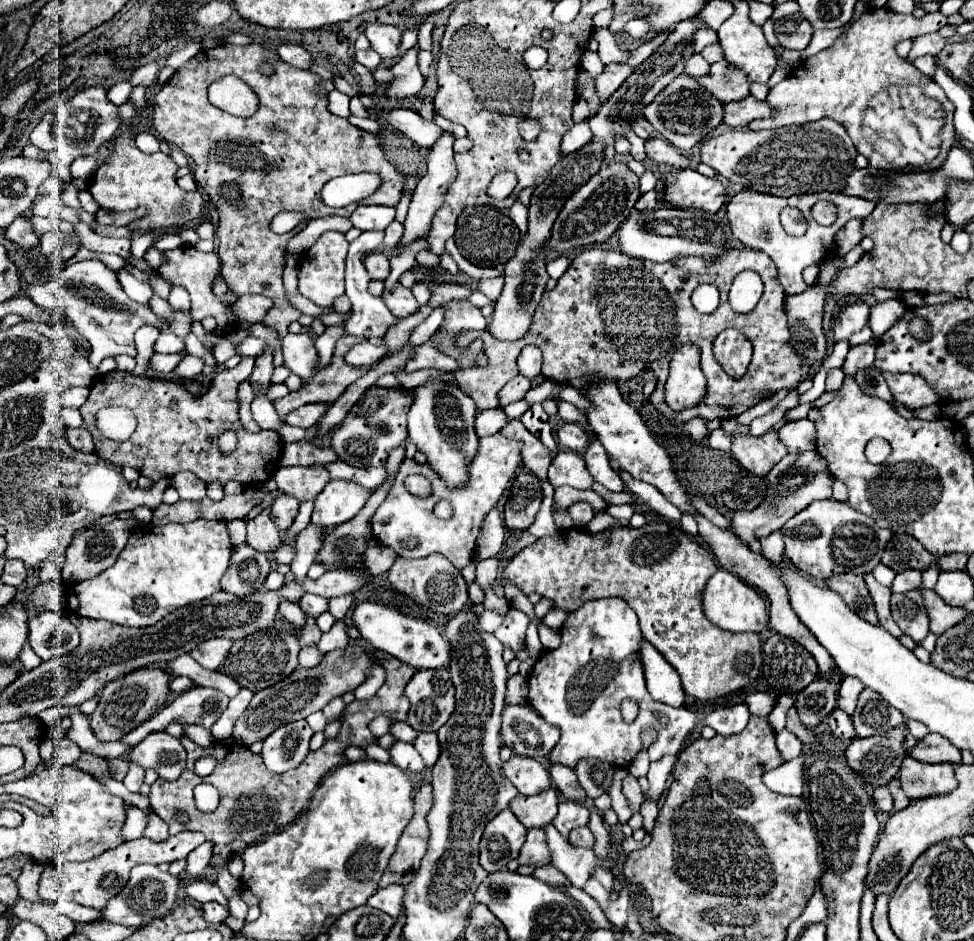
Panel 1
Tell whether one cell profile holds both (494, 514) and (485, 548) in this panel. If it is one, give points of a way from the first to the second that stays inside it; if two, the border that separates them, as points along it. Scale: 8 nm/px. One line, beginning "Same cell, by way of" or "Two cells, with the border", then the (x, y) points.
Same cell, by way of (489, 531)

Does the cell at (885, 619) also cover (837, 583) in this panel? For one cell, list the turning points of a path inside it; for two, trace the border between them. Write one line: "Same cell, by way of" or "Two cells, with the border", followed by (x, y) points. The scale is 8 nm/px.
Two cells, with the border (864, 576), (867, 589), (869, 590), (871, 597), (873, 598), (873, 603), (875, 604), (875, 609), (877, 612), (877, 617), (879, 618), (880, 626)

